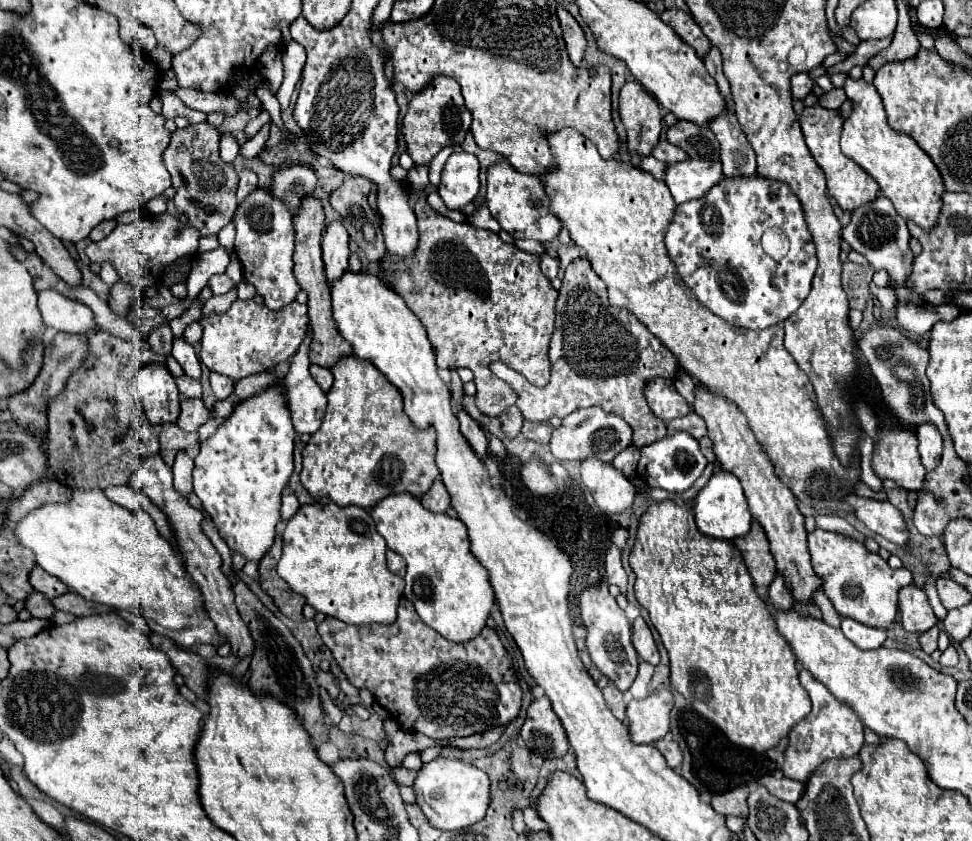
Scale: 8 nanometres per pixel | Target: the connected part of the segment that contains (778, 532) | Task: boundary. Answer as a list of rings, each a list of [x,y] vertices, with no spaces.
[[[695,381],[693,409],[707,423],[707,433],[713,441],[713,453],[721,469],[733,473],[741,481],[741,487],[749,501],[749,511],[753,519],[763,527],[771,543],[777,573],[783,575],[783,579],[787,581],[787,587],[791,589],[795,603],[813,603],[813,595],[817,589],[821,589],[823,581],[819,581],[819,577],[815,577],[815,571],[811,569],[811,555],[807,553],[807,531],[803,527],[803,515],[797,507],[795,495],[791,495],[791,489],[787,489],[787,485],[779,481],[775,467],[771,465],[771,459],[767,459],[767,453],[763,453],[763,447],[751,433],[747,417],[743,417],[741,409],[733,401],[715,397],[709,389],[703,389],[699,381]]]

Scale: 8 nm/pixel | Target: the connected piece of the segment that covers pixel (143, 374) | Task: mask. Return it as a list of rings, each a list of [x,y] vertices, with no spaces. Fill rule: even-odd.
[[[163,363],[143,365],[131,381],[131,393],[141,401],[151,425],[175,423],[179,417],[179,389]]]

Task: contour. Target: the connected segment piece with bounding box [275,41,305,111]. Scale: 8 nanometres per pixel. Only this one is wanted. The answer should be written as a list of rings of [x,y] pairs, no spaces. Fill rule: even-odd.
[[[295,41],[289,43],[285,49],[283,49],[283,67],[285,67],[285,79],[283,79],[283,85],[279,89],[279,93],[275,95],[281,103],[281,111],[285,111],[289,107],[289,99],[295,91],[295,85],[301,77],[301,69],[305,65],[305,53],[303,53],[303,47],[299,47]]]

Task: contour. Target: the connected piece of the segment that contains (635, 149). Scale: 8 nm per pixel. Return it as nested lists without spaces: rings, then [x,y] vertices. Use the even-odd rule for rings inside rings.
[[[625,83],[619,95],[619,115],[627,129],[629,163],[639,167],[639,157],[651,155],[661,135],[659,103],[639,83]]]

